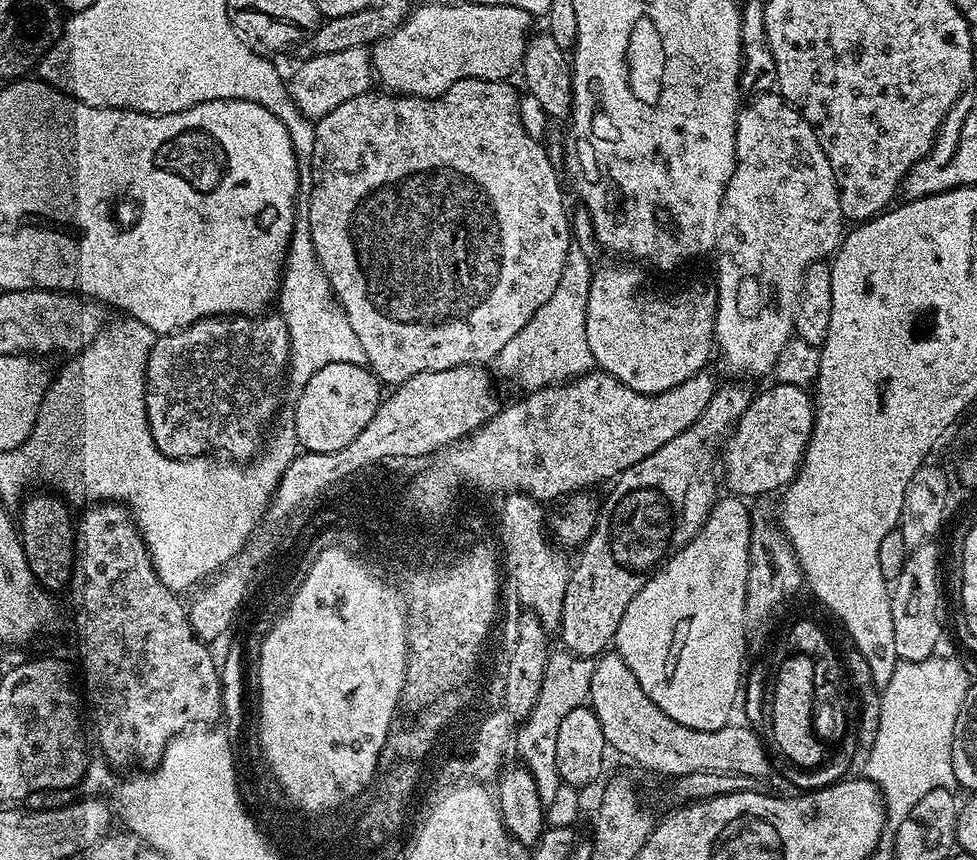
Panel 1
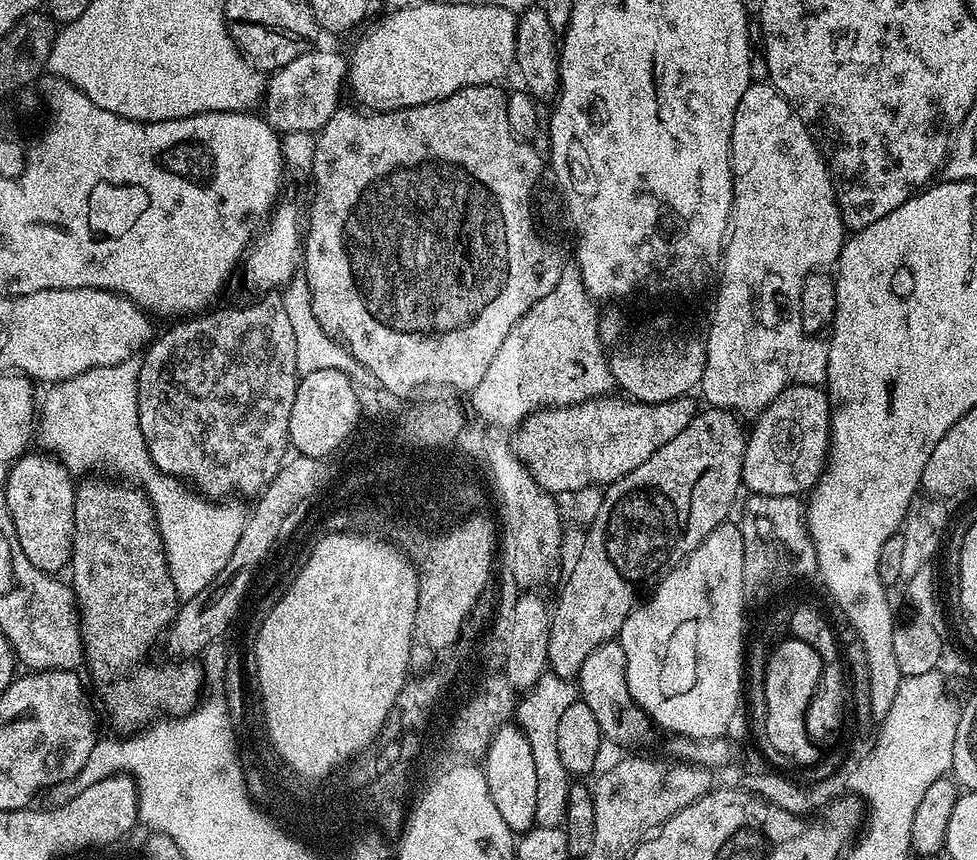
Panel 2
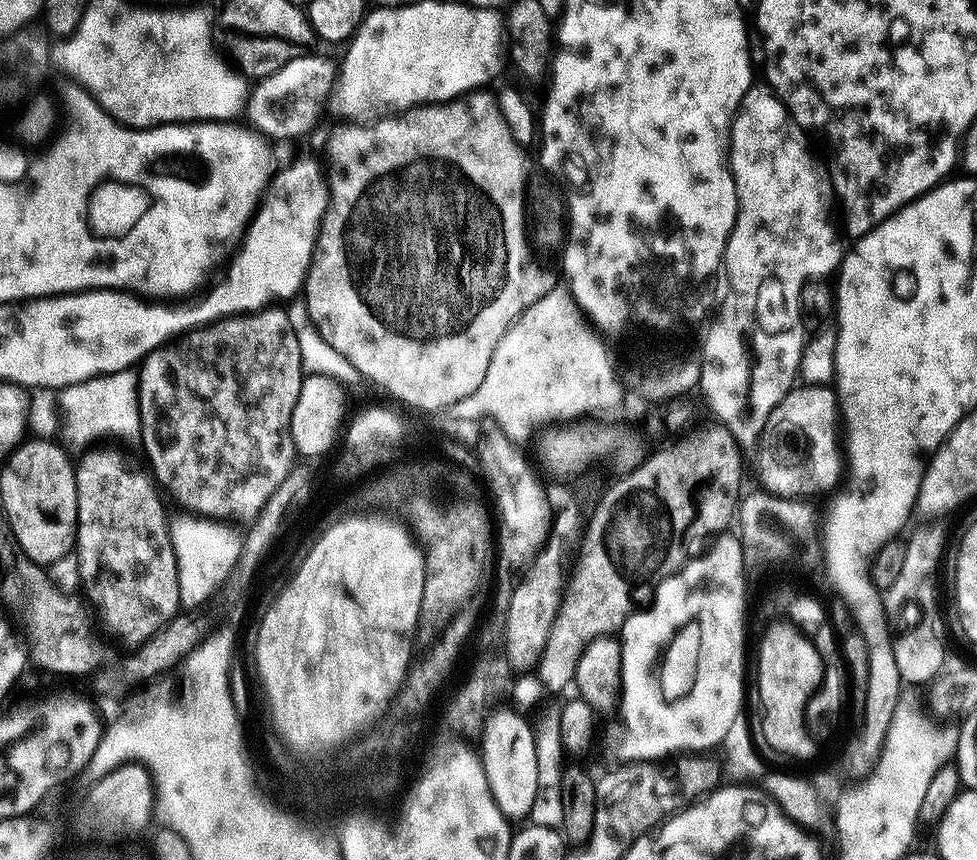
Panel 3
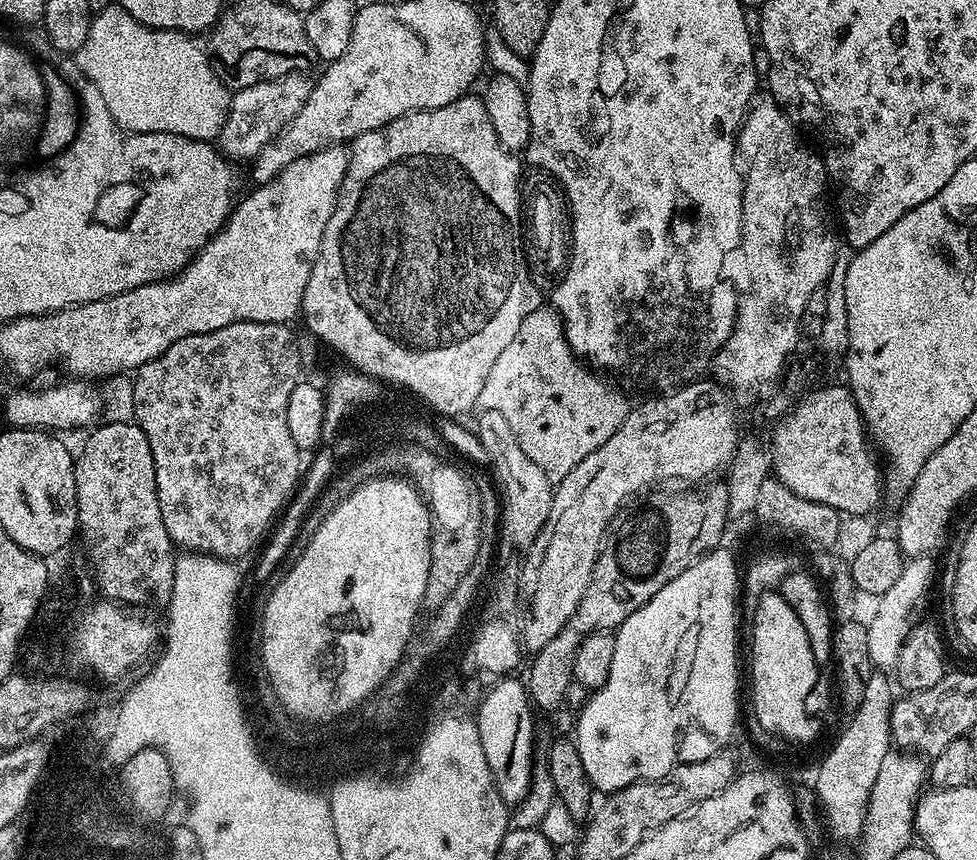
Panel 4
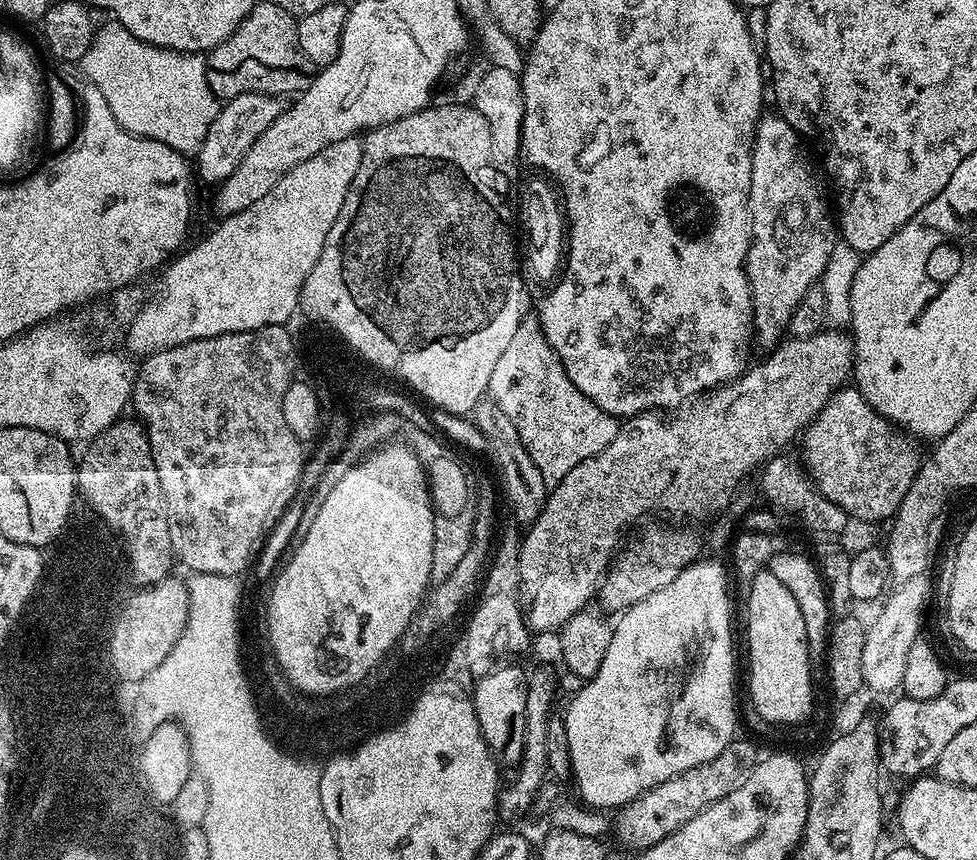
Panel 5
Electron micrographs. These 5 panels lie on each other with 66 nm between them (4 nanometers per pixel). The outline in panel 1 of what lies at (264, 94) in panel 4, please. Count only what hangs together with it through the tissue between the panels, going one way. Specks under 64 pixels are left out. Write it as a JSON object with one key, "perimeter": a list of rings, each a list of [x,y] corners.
{"perimeter":[[[367,47],[309,56],[303,63],[304,65],[293,74],[292,80],[290,76],[290,91],[300,113],[313,122],[330,114],[330,110],[342,106],[342,102],[350,102],[350,98],[358,98],[369,91],[374,84],[372,57]]]}

